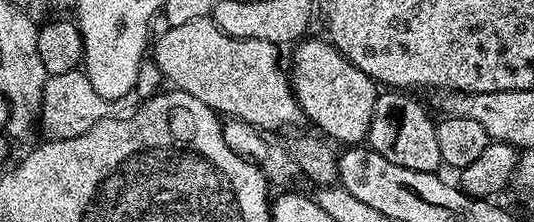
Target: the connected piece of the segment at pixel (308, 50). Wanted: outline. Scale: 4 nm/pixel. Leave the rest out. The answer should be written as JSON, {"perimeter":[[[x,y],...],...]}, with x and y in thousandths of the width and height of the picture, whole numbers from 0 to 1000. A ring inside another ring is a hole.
{"perimeter":[[[573,167],[549,216],[551,230],[551,320],[547,302],[547,387],[551,432],[558,441],[558,468],[566,477],[566,505],[575,541],[582,536],[594,586],[601,595],[612,631],[637,653],[670,653],[693,604],[697,563],[697,491],[704,473],[712,423],[710,396],[699,356],[691,356],[667,293],[659,293],[655,266],[646,266],[635,239],[624,194],[603,176],[581,176]]]}

